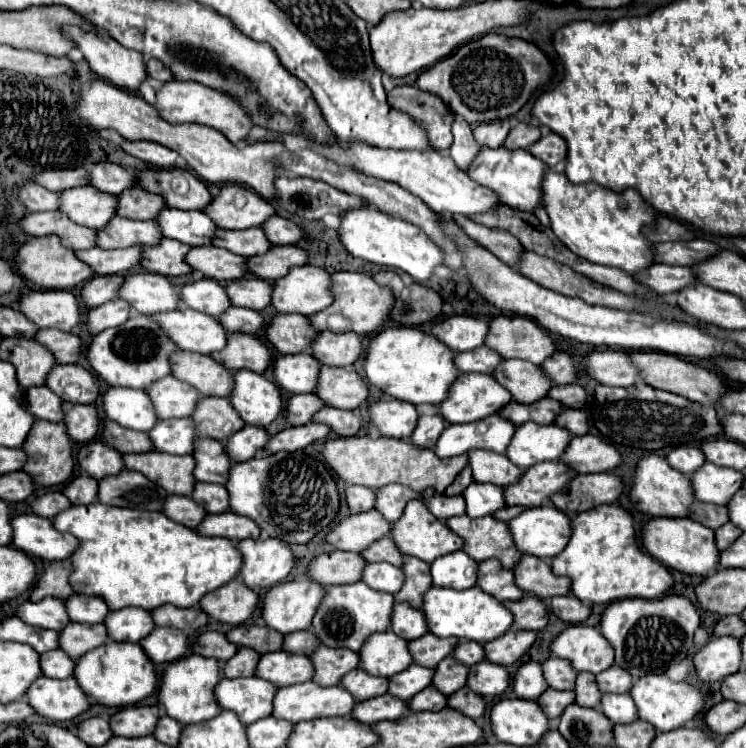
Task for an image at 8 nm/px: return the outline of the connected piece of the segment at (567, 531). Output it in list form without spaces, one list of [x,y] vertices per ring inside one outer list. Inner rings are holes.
[[[555,506],[523,510],[509,522],[509,528],[515,546],[537,558],[555,558],[571,538],[571,518]]]

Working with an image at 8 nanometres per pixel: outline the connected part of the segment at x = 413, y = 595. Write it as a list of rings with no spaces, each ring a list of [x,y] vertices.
[[[405,556],[403,572],[405,572],[405,584],[395,594],[395,602],[409,602],[413,608],[421,608],[423,606],[423,594],[433,586],[431,566],[419,558]]]

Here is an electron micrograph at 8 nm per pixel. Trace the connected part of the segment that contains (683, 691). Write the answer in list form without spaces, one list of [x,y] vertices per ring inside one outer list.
[[[651,674],[651,676],[639,678],[633,684],[629,694],[637,704],[639,718],[653,724],[659,732],[667,732],[667,730],[675,730],[675,728],[685,726],[705,706],[705,696],[701,694],[699,688],[695,688],[693,684],[687,684],[687,682],[673,682],[665,674]]]

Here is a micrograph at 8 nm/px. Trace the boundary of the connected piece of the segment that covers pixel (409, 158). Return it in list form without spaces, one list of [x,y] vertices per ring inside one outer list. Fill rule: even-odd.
[[[309,140],[309,146],[343,166],[351,166],[355,170],[361,170],[361,172],[381,178],[381,180],[397,182],[411,194],[419,196],[427,206],[431,206],[431,210],[435,210],[439,214],[457,214],[459,212],[465,216],[475,216],[475,214],[485,214],[489,210],[497,210],[497,206],[501,204],[499,196],[493,190],[487,190],[485,186],[479,186],[477,182],[473,182],[467,176],[467,172],[463,172],[461,168],[455,166],[453,158],[443,156],[437,150],[427,150],[427,152],[381,150],[381,148],[361,144],[361,142],[343,144],[339,148],[339,146],[321,146],[311,140]]]

